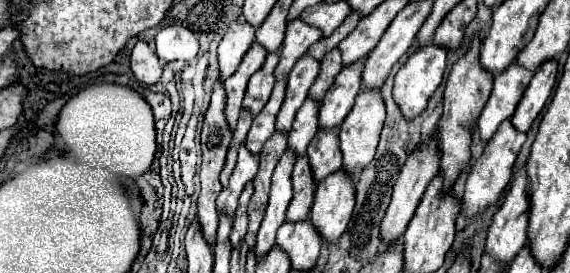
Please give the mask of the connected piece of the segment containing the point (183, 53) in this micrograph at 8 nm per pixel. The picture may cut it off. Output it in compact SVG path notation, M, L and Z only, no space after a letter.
M164 27L156 35L156 55L160 57L160 63L192 61L198 55L198 39L186 27Z

